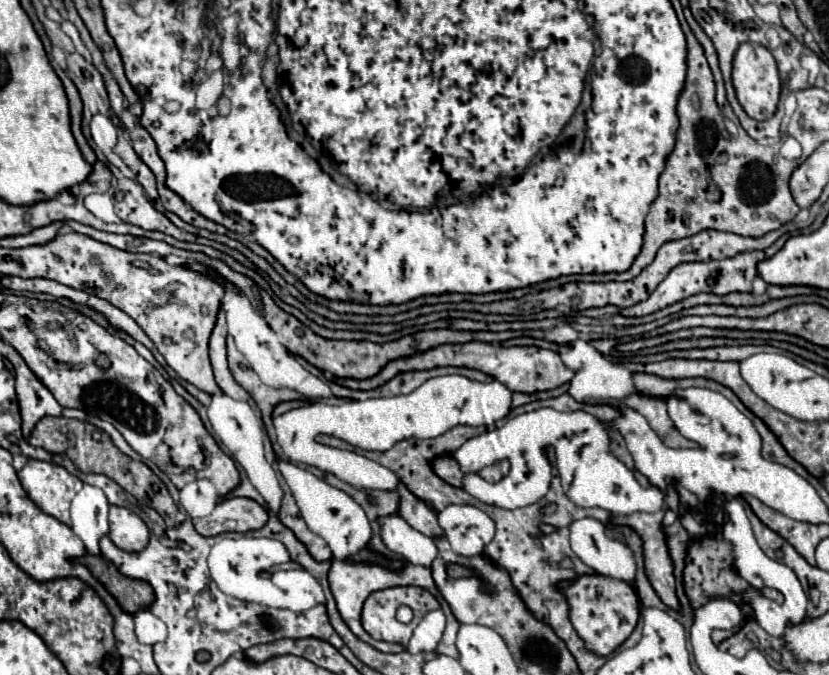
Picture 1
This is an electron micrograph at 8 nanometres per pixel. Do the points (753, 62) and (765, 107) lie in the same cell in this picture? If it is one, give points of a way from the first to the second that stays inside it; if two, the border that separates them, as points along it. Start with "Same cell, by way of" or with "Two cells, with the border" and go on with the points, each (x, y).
Same cell, by way of (747, 91)

